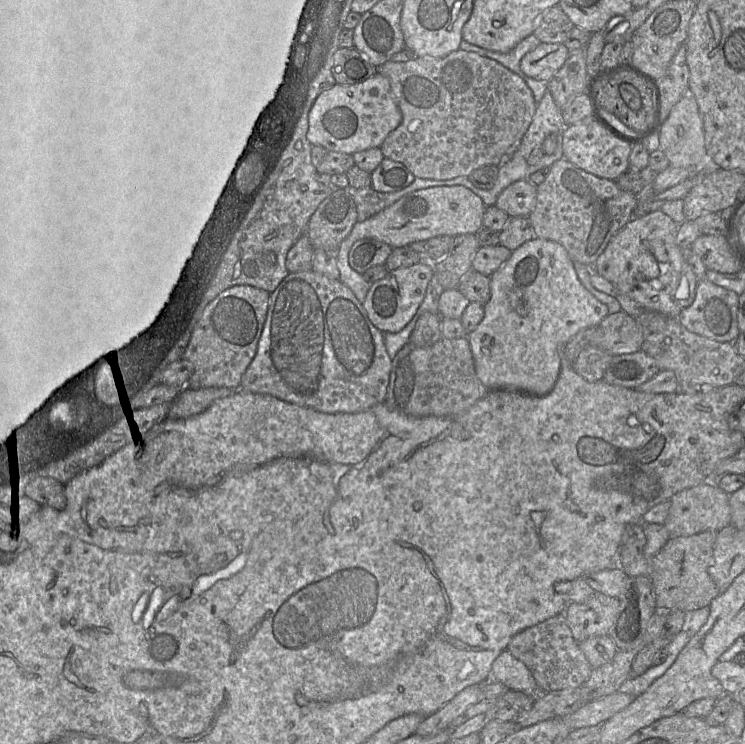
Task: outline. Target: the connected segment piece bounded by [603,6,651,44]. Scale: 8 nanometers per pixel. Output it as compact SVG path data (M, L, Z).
M644 6L633 9L626 15L613 17L603 29L605 44L611 42L625 44L629 42L634 32L650 14L649 9Z

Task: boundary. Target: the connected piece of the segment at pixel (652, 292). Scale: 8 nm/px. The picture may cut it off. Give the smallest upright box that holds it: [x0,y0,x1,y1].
[593,211,699,318]

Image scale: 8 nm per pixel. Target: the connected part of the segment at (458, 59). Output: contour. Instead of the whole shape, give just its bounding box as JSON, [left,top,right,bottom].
[377,50,538,180]

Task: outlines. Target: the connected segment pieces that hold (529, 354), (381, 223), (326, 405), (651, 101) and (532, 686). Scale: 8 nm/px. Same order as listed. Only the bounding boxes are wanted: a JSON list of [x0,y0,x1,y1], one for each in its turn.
[[466,238,608,396],[348,186,483,248],[240,270,391,413],[594,70,655,135],[490,652,542,700]]

